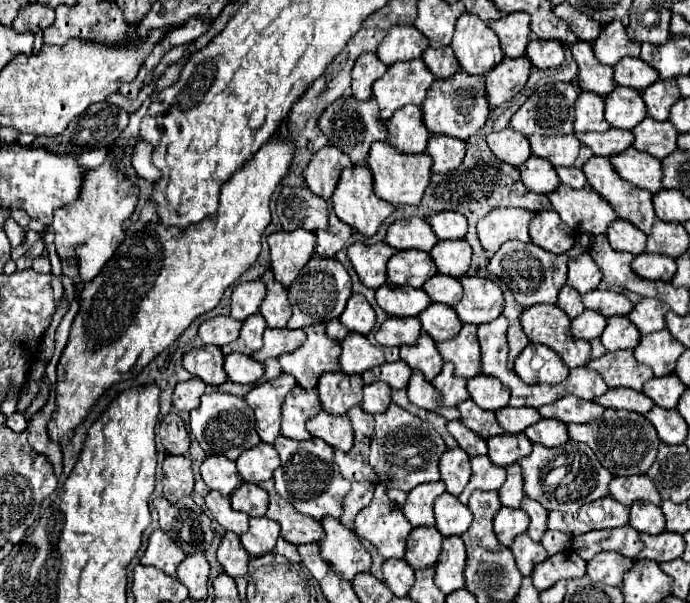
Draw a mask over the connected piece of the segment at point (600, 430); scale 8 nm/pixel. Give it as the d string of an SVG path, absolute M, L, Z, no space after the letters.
M604 410L600 420L588 422L588 424L568 424L568 434L576 442L588 444L598 460L608 468L614 476L634 476L634 474L646 474L646 470L652 466L658 454L660 438L656 436L656 428L636 412L630 410Z

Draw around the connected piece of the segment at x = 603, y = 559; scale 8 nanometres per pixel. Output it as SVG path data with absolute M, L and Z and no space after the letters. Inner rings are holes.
M600 552L586 564L586 574L592 580L602 580L610 586L620 586L624 572L628 572L634 566L632 558L620 556L616 552Z

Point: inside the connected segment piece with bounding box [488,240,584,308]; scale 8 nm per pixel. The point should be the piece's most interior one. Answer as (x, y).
(534, 276)

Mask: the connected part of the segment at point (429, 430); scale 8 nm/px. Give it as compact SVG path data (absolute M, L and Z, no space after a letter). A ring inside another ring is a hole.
M390 404L386 412L376 414L374 420L376 428L370 440L370 466L378 474L384 488L410 492L418 484L440 480L438 462L440 456L446 452L446 444L426 420L420 420L418 416L406 412L396 404Z

